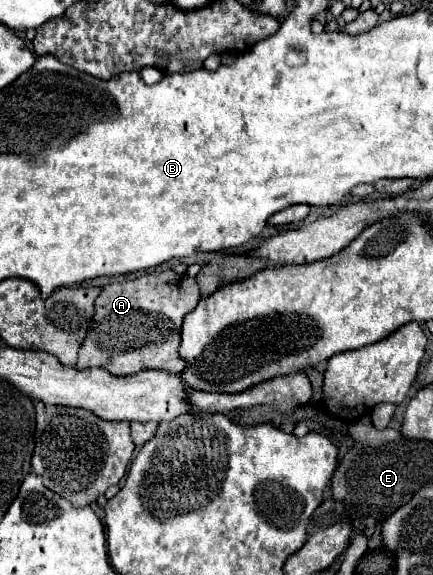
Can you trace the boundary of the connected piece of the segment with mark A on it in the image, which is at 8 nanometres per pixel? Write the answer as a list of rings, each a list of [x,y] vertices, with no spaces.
[[[160,271],[160,273],[146,273],[140,279],[134,281],[122,281],[122,283],[110,283],[102,287],[100,295],[96,297],[94,303],[94,317],[92,325],[88,329],[88,335],[80,347],[78,353],[78,363],[76,369],[92,369],[92,367],[102,367],[110,371],[116,377],[126,377],[126,375],[136,375],[140,371],[164,371],[168,375],[178,375],[184,369],[184,359],[178,357],[178,335],[180,335],[180,325],[182,319],[192,307],[196,307],[200,299],[198,291],[198,281],[196,277],[188,275],[178,275],[174,271]]]

